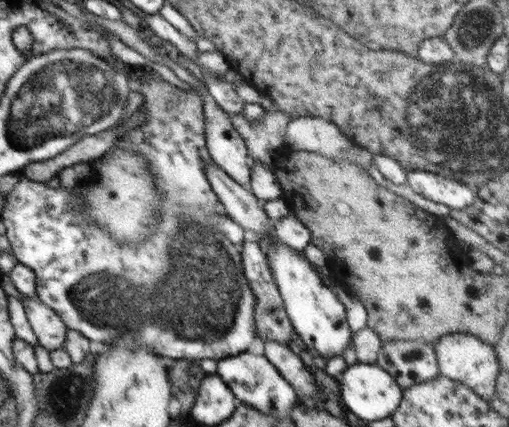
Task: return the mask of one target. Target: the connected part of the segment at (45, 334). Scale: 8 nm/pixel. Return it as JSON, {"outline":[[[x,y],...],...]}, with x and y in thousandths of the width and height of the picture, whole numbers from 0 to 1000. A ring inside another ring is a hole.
{"outline":[[[49,696],[43,712],[75,806],[98,822],[122,815],[134,773],[122,747],[73,696]]]}

